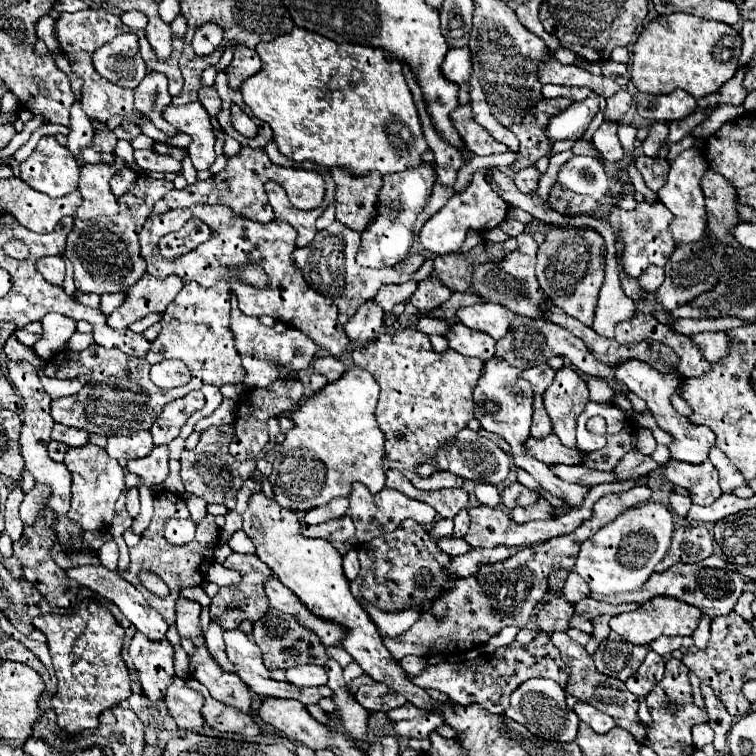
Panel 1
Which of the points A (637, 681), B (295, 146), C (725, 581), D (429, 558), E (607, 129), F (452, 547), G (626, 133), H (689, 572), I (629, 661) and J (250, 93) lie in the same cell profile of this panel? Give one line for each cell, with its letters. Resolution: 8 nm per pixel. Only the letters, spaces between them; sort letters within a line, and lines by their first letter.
A
B J
C H
D
E
F
G
I

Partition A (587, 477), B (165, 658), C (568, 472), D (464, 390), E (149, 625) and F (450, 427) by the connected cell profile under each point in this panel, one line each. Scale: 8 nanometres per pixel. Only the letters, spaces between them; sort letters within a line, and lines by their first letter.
A C
B
D F
E

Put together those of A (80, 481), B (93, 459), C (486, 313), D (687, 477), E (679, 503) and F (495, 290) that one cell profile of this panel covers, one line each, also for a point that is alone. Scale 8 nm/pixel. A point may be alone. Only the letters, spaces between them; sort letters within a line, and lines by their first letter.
A B
C
D
E
F

